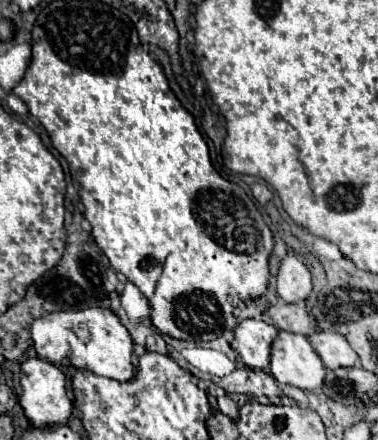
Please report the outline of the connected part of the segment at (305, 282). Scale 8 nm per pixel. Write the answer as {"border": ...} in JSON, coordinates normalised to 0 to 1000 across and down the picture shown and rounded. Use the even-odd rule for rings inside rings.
{"border":[[[757,577],[741,595],[730,664],[751,686],[799,686],[825,664],[820,614],[778,577]]]}

